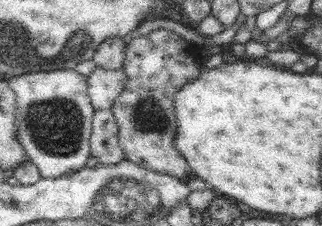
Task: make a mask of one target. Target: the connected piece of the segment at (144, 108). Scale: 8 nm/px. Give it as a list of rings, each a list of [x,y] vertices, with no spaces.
[[[166,29],[135,37],[127,44],[123,62],[126,86],[111,111],[117,122],[120,148],[134,164],[179,179],[192,175],[190,165],[175,147],[177,118],[173,96],[181,86],[200,76],[203,68],[199,49]]]

